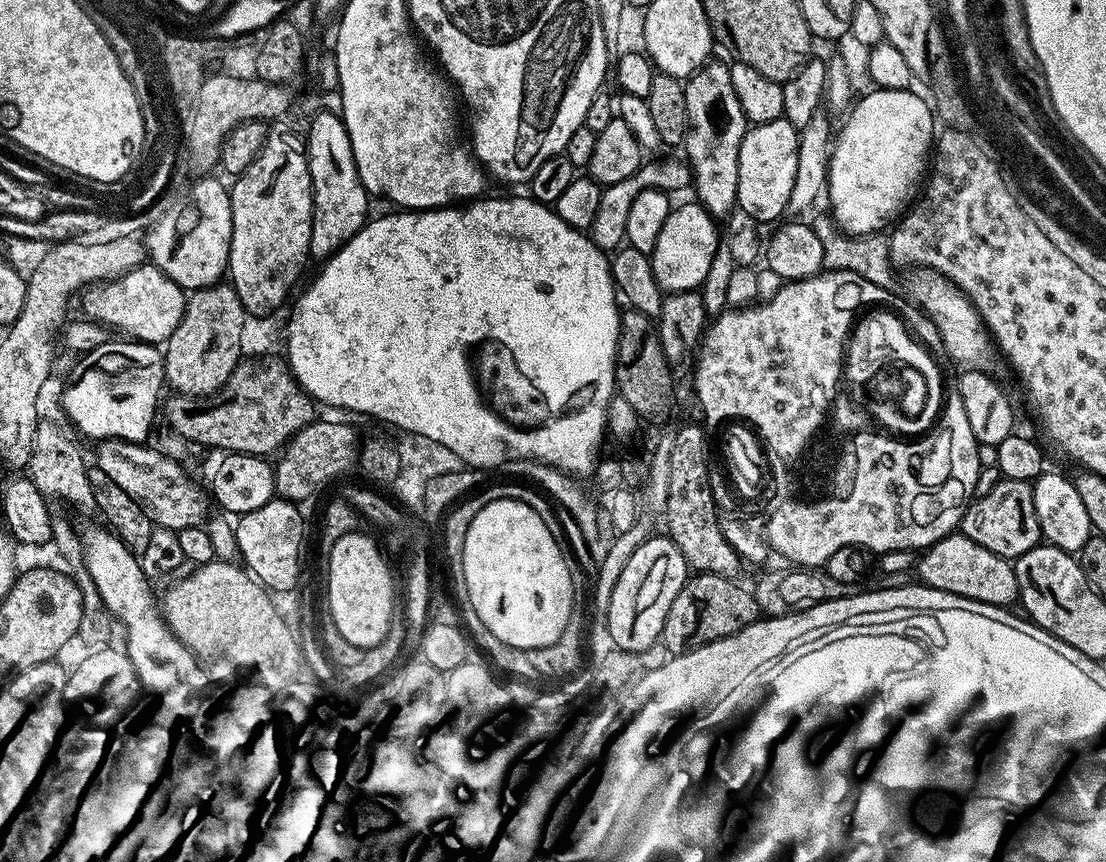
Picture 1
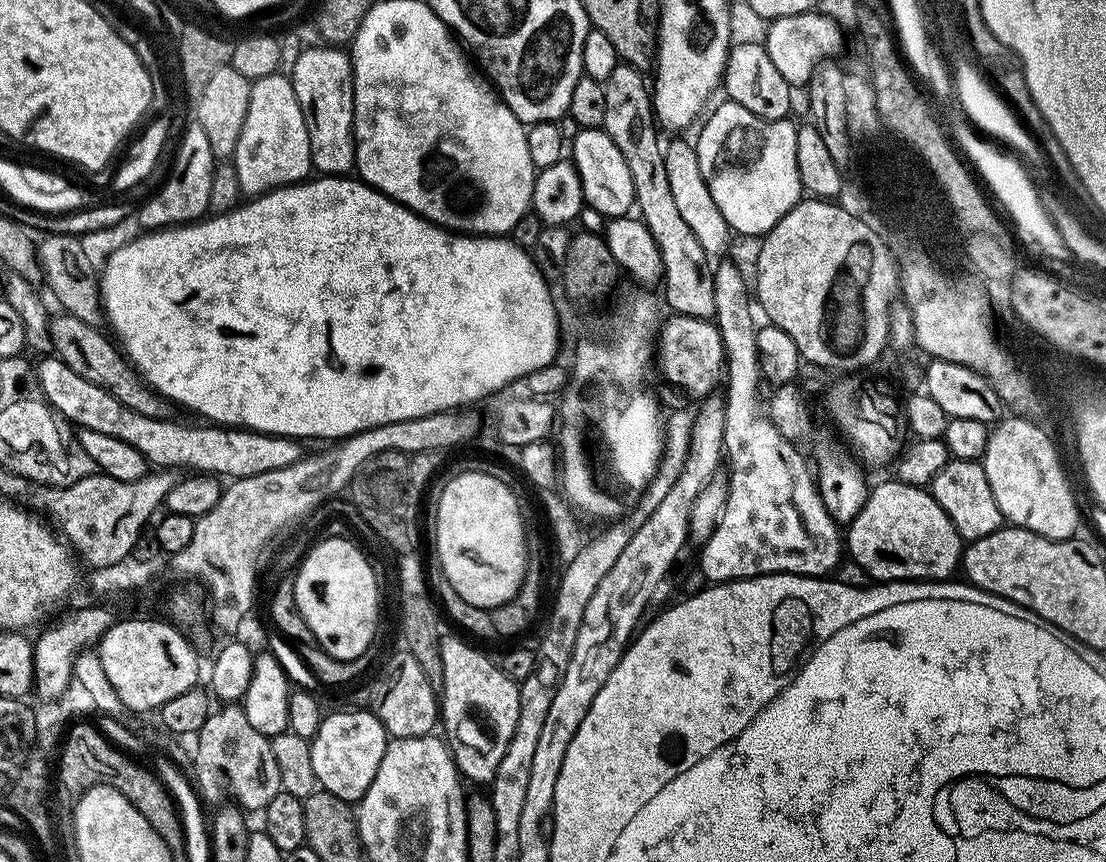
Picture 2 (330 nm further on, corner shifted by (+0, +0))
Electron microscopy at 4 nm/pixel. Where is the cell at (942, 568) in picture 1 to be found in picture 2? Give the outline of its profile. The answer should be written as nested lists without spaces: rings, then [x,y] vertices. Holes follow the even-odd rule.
[[[897,478],[873,483],[864,505],[846,528],[847,555],[876,582],[947,581],[961,567],[965,547],[958,530],[954,530],[954,522],[946,518],[946,510],[938,506],[931,491],[927,487],[904,484]]]

